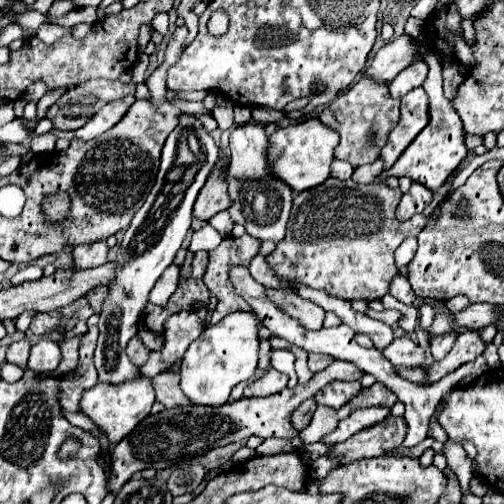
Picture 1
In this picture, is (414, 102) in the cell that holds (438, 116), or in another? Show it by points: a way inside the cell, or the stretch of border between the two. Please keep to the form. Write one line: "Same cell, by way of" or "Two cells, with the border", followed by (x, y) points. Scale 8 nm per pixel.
Two cells, with the border (400, 157), (406, 151), (407, 146), (413, 142), (419, 135), (419, 132), (422, 132), (423, 128), (426, 128), (429, 123), (428, 96), (422, 87)

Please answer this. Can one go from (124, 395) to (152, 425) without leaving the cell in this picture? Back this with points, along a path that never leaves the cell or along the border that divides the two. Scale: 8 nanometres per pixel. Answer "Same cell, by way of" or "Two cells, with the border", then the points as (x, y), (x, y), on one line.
Two cells, with the border (111, 447), (121, 442), (121, 440), (123, 440), (125, 436), (128, 436), (145, 418), (147, 418), (148, 415), (150, 415)

